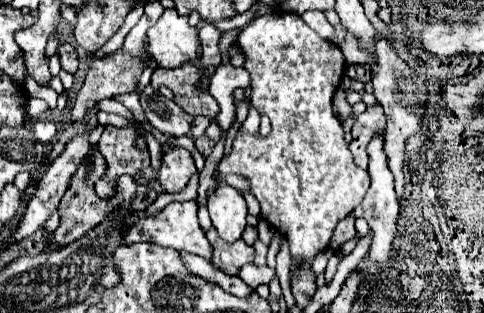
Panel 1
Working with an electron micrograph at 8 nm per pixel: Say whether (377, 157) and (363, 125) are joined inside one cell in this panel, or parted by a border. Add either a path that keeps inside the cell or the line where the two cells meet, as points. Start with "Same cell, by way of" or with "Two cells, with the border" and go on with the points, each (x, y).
Two cells, with the border (367, 170), (369, 164), (369, 154), (367, 151), (367, 145), (375, 138), (375, 135), (382, 134)

